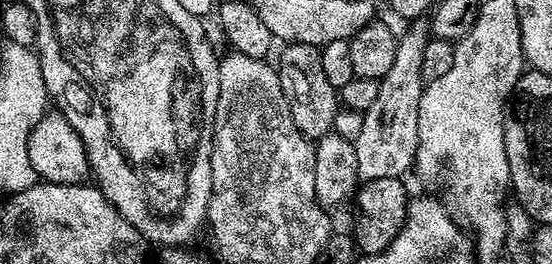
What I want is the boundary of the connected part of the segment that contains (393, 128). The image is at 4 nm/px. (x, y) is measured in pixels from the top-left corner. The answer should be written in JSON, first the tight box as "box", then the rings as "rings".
{"box":[355,17,430,183],"rings":[[[427,17],[413,18],[407,23],[408,31],[402,33],[396,40],[394,52],[394,64],[390,64],[390,72],[379,79],[380,91],[378,98],[370,108],[363,111],[362,130],[355,140],[358,152],[358,176],[361,183],[370,180],[386,180],[387,178],[403,179],[407,170],[413,169],[416,161],[416,149],[418,148],[418,104],[425,88],[422,76],[422,55],[426,52],[426,44],[430,37],[430,22]]]}

